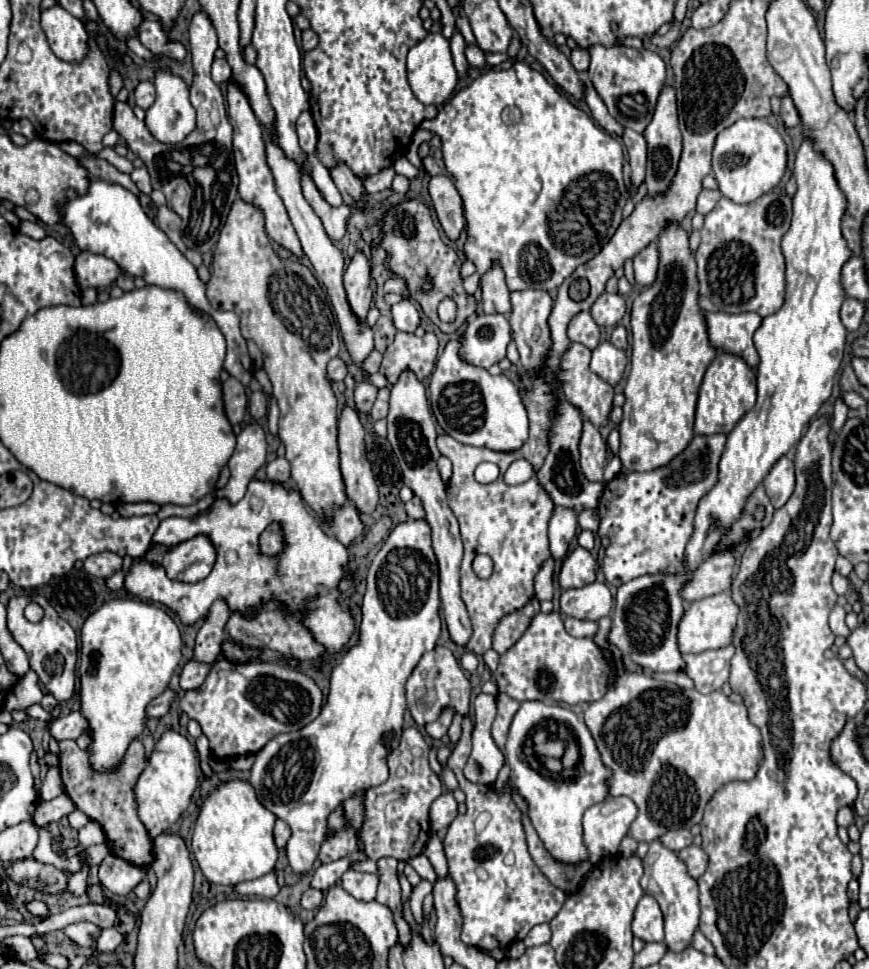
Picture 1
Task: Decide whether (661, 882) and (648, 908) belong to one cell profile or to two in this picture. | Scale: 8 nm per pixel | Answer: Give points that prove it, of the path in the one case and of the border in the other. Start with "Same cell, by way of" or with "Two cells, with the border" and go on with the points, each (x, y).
Two cells, with the border (645, 893), (650, 894), (650, 896), (654, 896), (654, 898), (658, 901), (660, 908), (662, 909), (665, 926), (665, 941)

